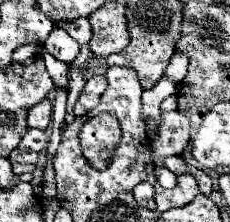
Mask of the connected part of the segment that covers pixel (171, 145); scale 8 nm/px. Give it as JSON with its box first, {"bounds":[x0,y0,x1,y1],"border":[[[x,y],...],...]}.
{"bounds":[151,111,189,165],"border":[[[161,111],[159,137],[151,143],[153,163],[163,165],[169,155],[183,155],[189,143],[189,119],[181,111]]]}

